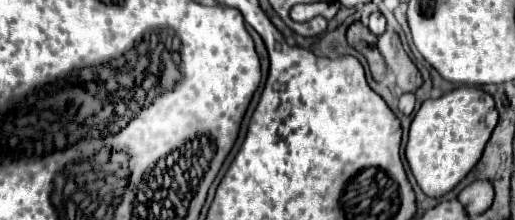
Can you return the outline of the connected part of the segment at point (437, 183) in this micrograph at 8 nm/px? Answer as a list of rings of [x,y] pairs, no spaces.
[[[457,87],[439,99],[423,101],[411,123],[405,147],[405,157],[423,193],[429,197],[443,197],[449,193],[477,165],[495,125],[495,101],[483,89]]]

